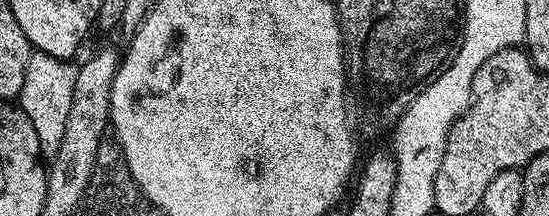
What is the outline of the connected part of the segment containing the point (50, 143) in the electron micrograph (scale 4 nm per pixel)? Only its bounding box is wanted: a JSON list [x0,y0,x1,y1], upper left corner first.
[18,52,78,155]

